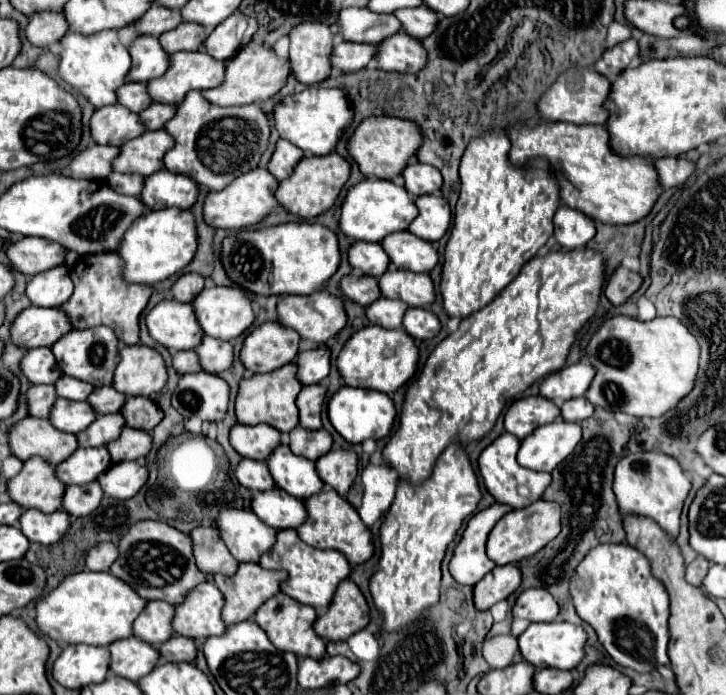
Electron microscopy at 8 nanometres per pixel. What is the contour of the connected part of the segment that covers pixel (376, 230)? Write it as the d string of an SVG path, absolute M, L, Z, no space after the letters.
M362 180L360 184L352 186L344 198L340 208L340 228L346 236L354 240L366 242L382 242L388 234L402 232L410 226L416 218L416 204L414 198L402 184L394 184L390 180Z

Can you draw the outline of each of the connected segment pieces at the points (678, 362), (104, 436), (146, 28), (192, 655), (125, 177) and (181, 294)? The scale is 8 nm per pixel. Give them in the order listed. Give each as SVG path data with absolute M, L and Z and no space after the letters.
M616 316L604 322L598 332L592 336L586 348L588 362L596 368L592 386L586 392L586 398L604 410L626 412L636 418L658 418L672 410L686 394L692 392L692 382L696 380L700 346L690 330L678 318L654 318L650 322L638 322L630 316Z
M122 414L98 416L94 424L90 424L84 432L78 434L78 444L82 448L106 446L106 444L110 444L112 440L116 440L120 436L124 426L126 426L126 422L124 422Z
M152 4L152 8L134 24L134 28L140 34L150 34L150 36L160 36L168 30L174 30L176 26L182 24L180 12L178 10L168 10L160 4Z
M172 636L158 650L166 662L194 662L198 652L194 640L184 636Z
M112 172L106 182L108 182L116 192L128 194L128 196L140 196L140 190L144 188L144 176L140 176L140 174Z
M182 274L176 284L172 286L172 294L178 302L192 302L206 286L206 280L204 276L200 274Z

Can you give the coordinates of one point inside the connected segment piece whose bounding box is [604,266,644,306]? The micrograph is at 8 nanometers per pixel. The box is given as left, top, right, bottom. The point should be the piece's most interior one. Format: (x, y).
(623, 284)

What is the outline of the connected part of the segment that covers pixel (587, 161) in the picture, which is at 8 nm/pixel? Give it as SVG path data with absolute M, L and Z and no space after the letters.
M544 122L534 128L518 126L510 128L510 160L514 164L526 164L532 158L546 158L554 170L564 172L564 180L560 180L560 198L562 204L576 208L588 214L592 220L604 224L634 224L650 214L658 196L660 196L660 182L658 172L650 158L644 156L620 156L610 148L610 134L604 126L576 126L566 122Z

